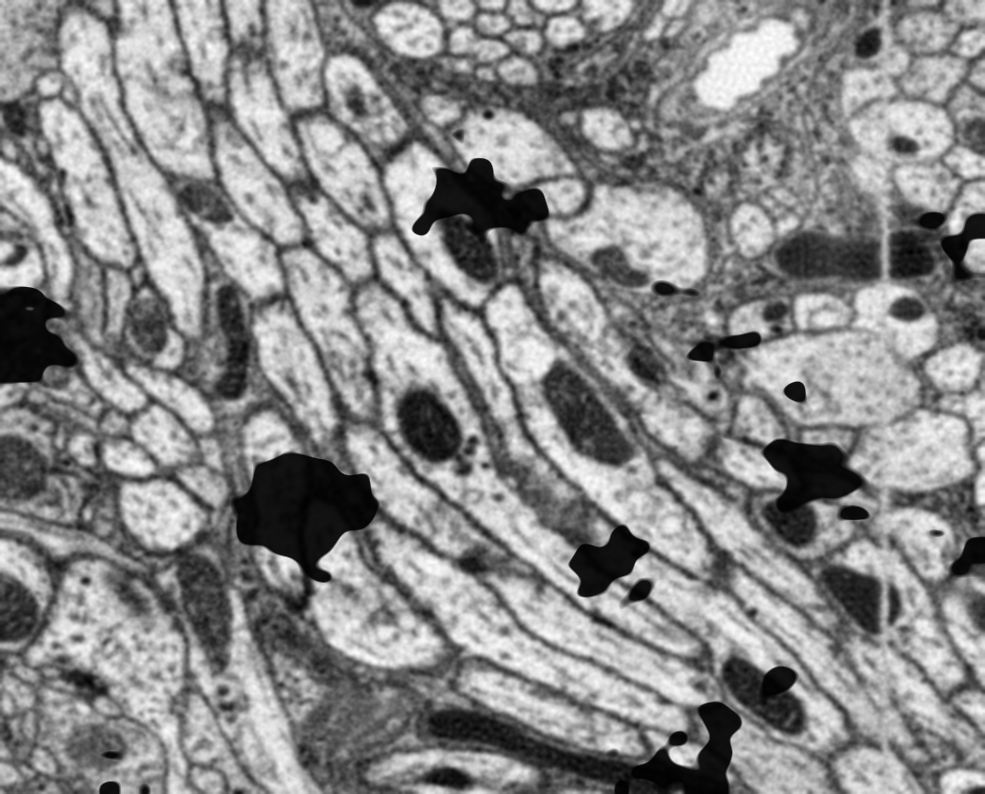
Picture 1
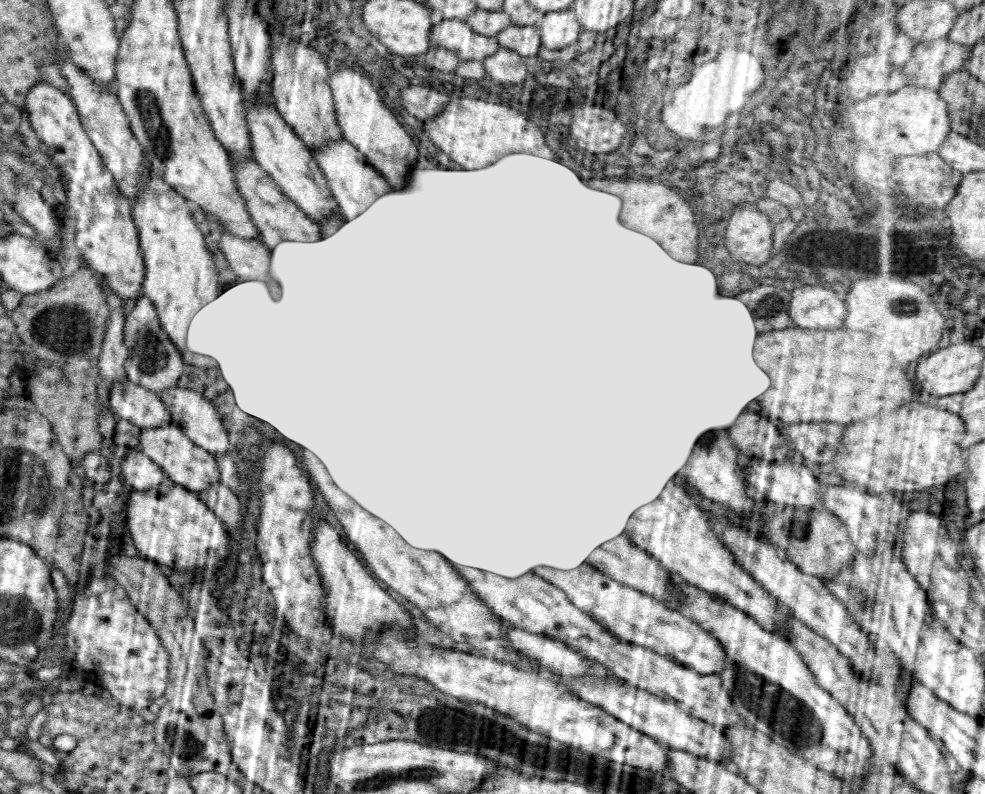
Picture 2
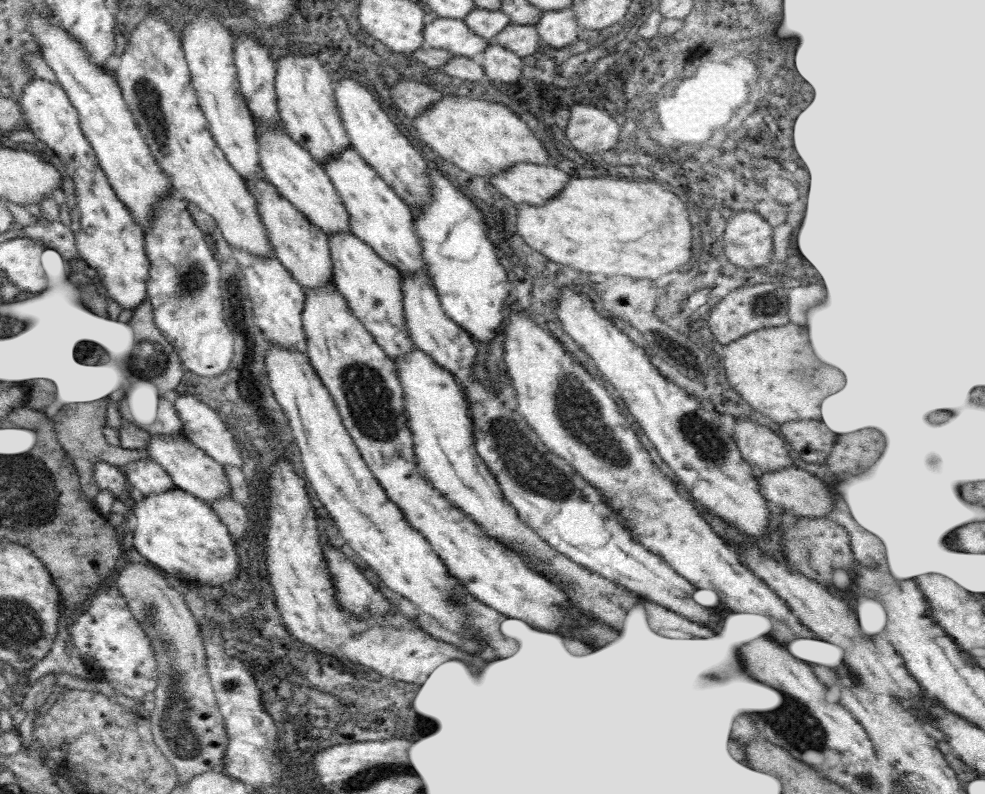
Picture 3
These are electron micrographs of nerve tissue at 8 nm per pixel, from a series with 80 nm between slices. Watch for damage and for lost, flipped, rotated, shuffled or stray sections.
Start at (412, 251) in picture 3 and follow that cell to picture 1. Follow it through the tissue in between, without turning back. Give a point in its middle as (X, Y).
(341, 167)

